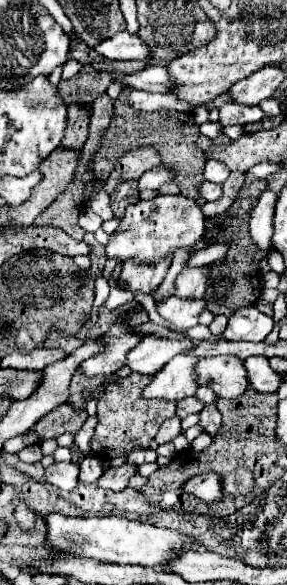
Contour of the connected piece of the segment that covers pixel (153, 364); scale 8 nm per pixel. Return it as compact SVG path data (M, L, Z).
M147 336L131 354L127 354L127 366L131 366L133 372L141 374L157 374L173 356L189 352L195 344L185 338L159 338L159 336Z

